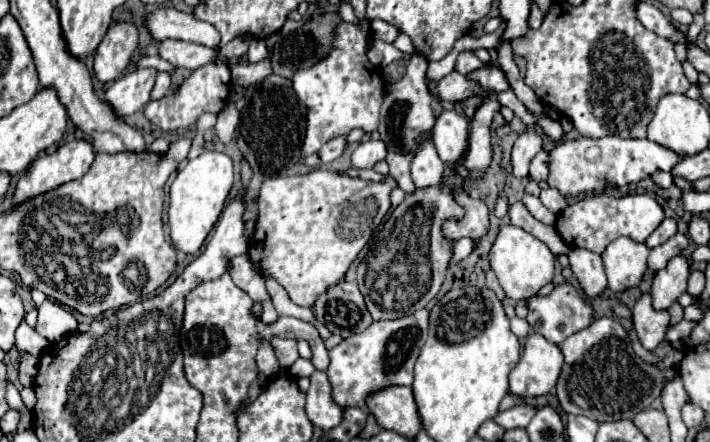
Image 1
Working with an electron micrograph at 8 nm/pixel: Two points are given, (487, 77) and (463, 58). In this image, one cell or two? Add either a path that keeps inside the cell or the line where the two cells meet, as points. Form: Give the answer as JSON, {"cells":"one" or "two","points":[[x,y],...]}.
{"cells":"two","points":[[467,75],[471,74],[472,72],[475,72],[476,70],[479,70],[480,68],[487,67],[488,64]]}

